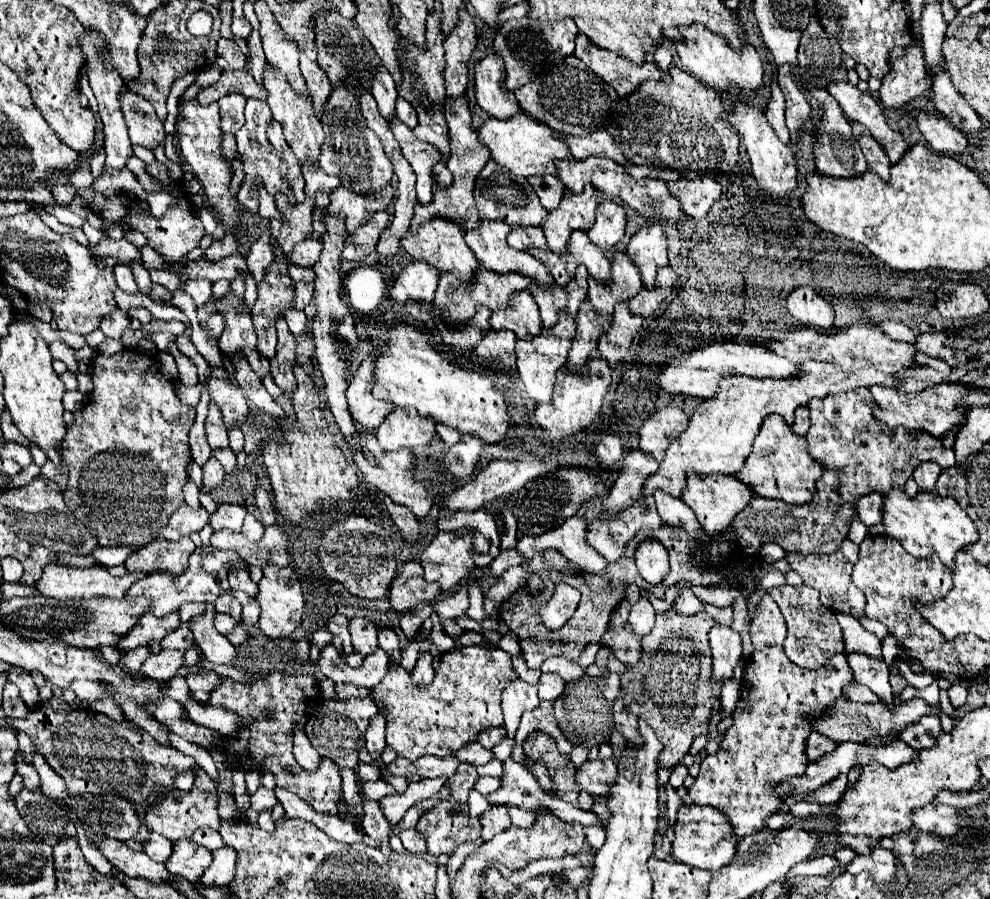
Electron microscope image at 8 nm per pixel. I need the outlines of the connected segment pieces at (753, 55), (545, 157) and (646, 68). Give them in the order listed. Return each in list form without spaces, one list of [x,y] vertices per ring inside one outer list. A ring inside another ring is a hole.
[[[691,24],[687,28],[679,28],[679,34],[683,36],[683,44],[685,50],[677,50],[679,58],[681,58],[681,64],[685,66],[685,70],[689,70],[697,80],[701,80],[703,84],[711,86],[711,88],[717,88],[717,90],[759,90],[763,86],[763,80],[761,80],[761,74],[763,74],[763,64],[761,64],[761,58],[757,54],[757,50],[747,42],[743,44],[741,52],[735,52],[727,40],[723,40],[723,36],[717,36],[713,34],[709,28],[703,28],[703,24]]]
[[[515,114],[509,120],[497,120],[497,118],[487,118],[477,130],[479,142],[489,150],[489,158],[495,160],[499,166],[507,168],[509,172],[517,176],[533,176],[533,174],[555,174],[553,162],[559,158],[571,160],[573,156],[567,150],[567,144],[561,142],[559,138],[553,136],[551,128],[547,124],[541,124],[529,116]]]
[[[577,34],[575,38],[575,56],[587,64],[599,78],[603,78],[607,84],[611,84],[619,96],[629,96],[635,88],[639,88],[645,80],[653,78],[659,80],[659,68],[653,62],[645,64],[633,64],[631,60],[617,56],[609,50],[603,50],[591,42],[587,42],[587,36]]]

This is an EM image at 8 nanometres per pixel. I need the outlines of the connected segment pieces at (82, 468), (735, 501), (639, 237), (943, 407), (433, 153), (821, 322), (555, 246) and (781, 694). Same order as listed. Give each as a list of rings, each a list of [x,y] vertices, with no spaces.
[[[125,350],[121,354],[115,354],[115,356],[95,356],[95,360],[93,360],[93,364],[95,364],[95,372],[93,372],[95,390],[87,398],[83,410],[75,412],[75,422],[71,426],[67,426],[67,436],[63,438],[63,444],[61,444],[61,456],[63,456],[63,460],[69,466],[69,482],[67,482],[67,488],[63,492],[65,504],[69,508],[75,508],[73,510],[75,518],[81,524],[85,524],[91,532],[95,532],[99,536],[99,544],[101,546],[129,546],[129,544],[143,546],[145,542],[151,540],[151,536],[157,530],[165,528],[165,524],[171,518],[171,512],[175,512],[179,508],[179,504],[183,504],[183,486],[187,482],[187,464],[191,460],[187,434],[189,434],[189,428],[195,422],[195,408],[183,404],[177,398],[175,384],[171,380],[167,380],[159,372],[151,372],[151,370],[159,370],[155,364],[151,364],[151,360],[155,360],[155,358],[147,356],[145,352],[139,352],[139,350]]]
[[[687,472],[687,484],[681,492],[681,500],[695,512],[701,528],[711,534],[723,534],[731,520],[747,506],[751,500],[751,488],[747,488],[743,482],[739,482],[735,476],[723,476],[723,474],[697,474]]]
[[[659,224],[639,228],[637,234],[631,238],[631,242],[627,246],[627,252],[633,258],[633,262],[641,268],[643,286],[647,290],[651,290],[653,282],[655,282],[657,268],[667,266],[665,230]]]
[[[939,384],[939,386],[927,388],[923,392],[917,392],[913,396],[907,396],[907,394],[897,394],[891,388],[875,386],[875,388],[871,388],[871,396],[875,400],[873,416],[877,420],[881,420],[881,424],[887,424],[887,426],[905,426],[909,430],[923,430],[923,432],[929,432],[931,436],[939,438],[945,432],[949,432],[953,426],[965,422],[967,410],[957,406],[957,402],[963,396],[967,396],[967,392],[969,392],[969,388],[965,388],[963,384]]]
[[[395,118],[391,122],[391,130],[393,130],[397,142],[401,144],[403,156],[407,158],[407,162],[413,166],[413,170],[417,174],[417,202],[419,204],[429,204],[433,200],[431,168],[441,158],[437,148],[429,146],[427,142],[421,142],[413,134],[413,130],[407,124],[403,124],[399,118]]]
[[[797,286],[787,298],[787,310],[805,326],[829,330],[835,310],[813,286]]]
[[[587,184],[581,194],[565,192],[559,208],[551,210],[541,228],[547,238],[547,246],[553,252],[565,252],[573,230],[589,230],[595,222],[595,188]]]
[[[765,594],[757,604],[757,610],[751,620],[753,654],[749,656],[745,668],[743,696],[741,702],[737,702],[737,708],[733,712],[733,726],[727,730],[717,754],[705,756],[705,760],[701,762],[701,772],[689,788],[689,798],[695,804],[719,808],[727,816],[737,838],[759,832],[763,828],[763,822],[771,814],[775,814],[775,810],[783,804],[783,798],[779,798],[775,788],[793,776],[801,776],[807,768],[805,740],[811,732],[809,716],[827,710],[829,704],[833,704],[837,698],[843,698],[843,686],[853,682],[853,672],[847,664],[845,654],[833,656],[827,662],[827,666],[817,670],[797,668],[795,664],[791,664],[791,660],[787,660],[783,652],[785,636],[787,636],[787,628],[785,628],[783,614],[775,604],[775,600],[769,594]]]

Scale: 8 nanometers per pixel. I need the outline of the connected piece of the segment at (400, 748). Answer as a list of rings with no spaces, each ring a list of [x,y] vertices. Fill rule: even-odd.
[[[467,646],[445,652],[429,686],[411,684],[409,672],[399,664],[393,664],[385,678],[373,688],[387,710],[387,746],[393,748],[397,756],[413,760],[427,754],[443,758],[457,752],[467,742],[475,742],[489,722],[501,726],[501,690],[515,678],[517,674],[511,666],[511,656],[499,648],[483,650],[481,646]],[[419,726],[429,726],[431,752],[423,748],[423,728]]]

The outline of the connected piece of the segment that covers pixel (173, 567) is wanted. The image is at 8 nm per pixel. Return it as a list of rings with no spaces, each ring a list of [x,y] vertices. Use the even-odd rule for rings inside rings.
[[[183,538],[177,542],[153,542],[141,548],[137,554],[129,556],[125,566],[129,572],[171,572],[181,574],[187,568],[187,560],[191,552],[195,550],[195,544],[191,538]]]

